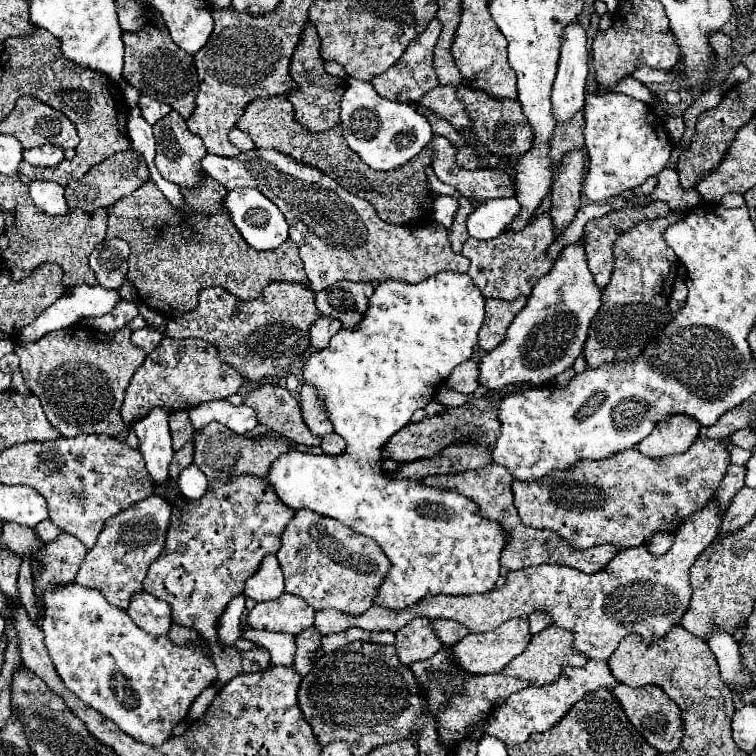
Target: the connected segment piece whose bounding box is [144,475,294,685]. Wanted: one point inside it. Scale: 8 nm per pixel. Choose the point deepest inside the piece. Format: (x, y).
(213, 544)

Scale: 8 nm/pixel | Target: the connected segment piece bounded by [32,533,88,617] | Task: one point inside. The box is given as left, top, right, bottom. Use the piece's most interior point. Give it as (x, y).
(62, 557)

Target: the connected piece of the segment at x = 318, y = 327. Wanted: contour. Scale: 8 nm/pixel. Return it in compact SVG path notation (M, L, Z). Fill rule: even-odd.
M320 317L314 325L312 325L312 329L310 329L310 339L312 339L312 347L314 349L324 349L324 347L328 347L328 343L330 343L330 339L338 333L342 329L342 325L340 325L340 321L338 319L330 319L330 317Z

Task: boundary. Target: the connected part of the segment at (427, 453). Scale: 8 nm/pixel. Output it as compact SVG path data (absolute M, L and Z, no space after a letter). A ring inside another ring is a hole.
M488 395L472 397L468 399L468 403L464 403L458 409L448 409L446 413L436 415L432 419L422 419L420 423L410 423L384 443L382 457L398 461L398 463L408 463L408 461L432 457L436 451L444 449L448 443L458 443L464 439L476 439L488 447L494 447L496 435L498 435L498 419L496 419L498 403L500 399L488 397Z

